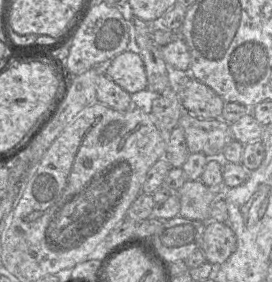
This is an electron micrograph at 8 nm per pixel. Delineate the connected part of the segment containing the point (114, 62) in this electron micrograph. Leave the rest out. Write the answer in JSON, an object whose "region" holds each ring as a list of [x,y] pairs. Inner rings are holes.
{"region":[[[125,50],[118,54],[102,67],[101,72],[129,94],[147,89],[144,63],[136,50]]]}

